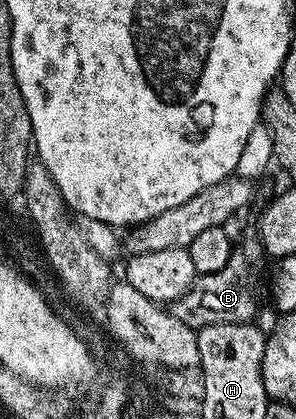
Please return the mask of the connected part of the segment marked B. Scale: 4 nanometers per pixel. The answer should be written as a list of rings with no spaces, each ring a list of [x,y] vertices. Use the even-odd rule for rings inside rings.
[[[242,239],[236,245],[223,270],[215,270],[215,274],[198,276],[190,286],[189,292],[183,294],[171,305],[171,311],[179,322],[188,328],[200,330],[212,324],[248,324],[257,312],[257,287],[261,284],[261,259],[267,253],[260,239]]]

